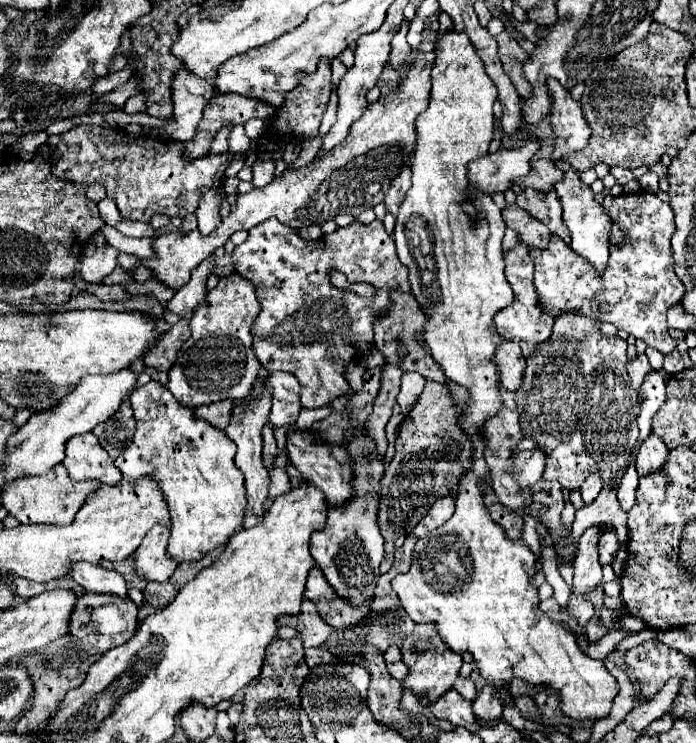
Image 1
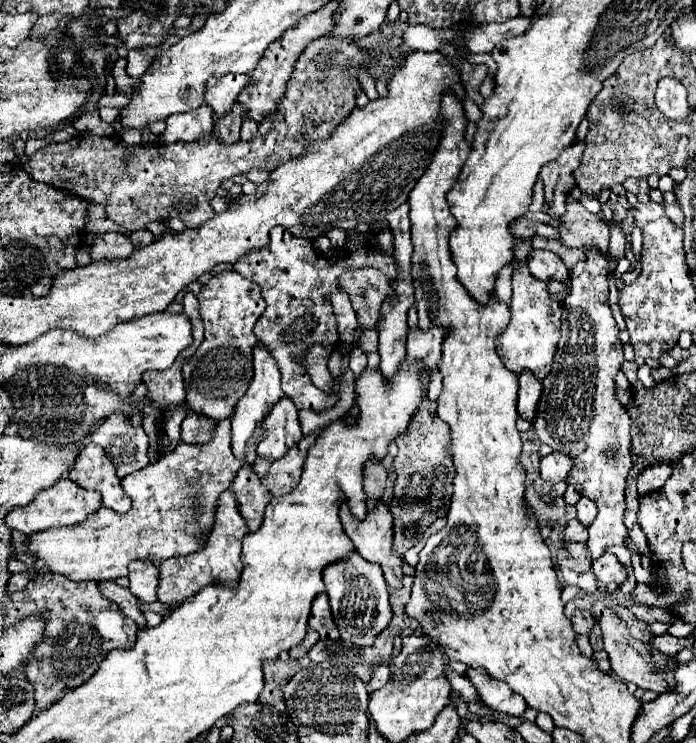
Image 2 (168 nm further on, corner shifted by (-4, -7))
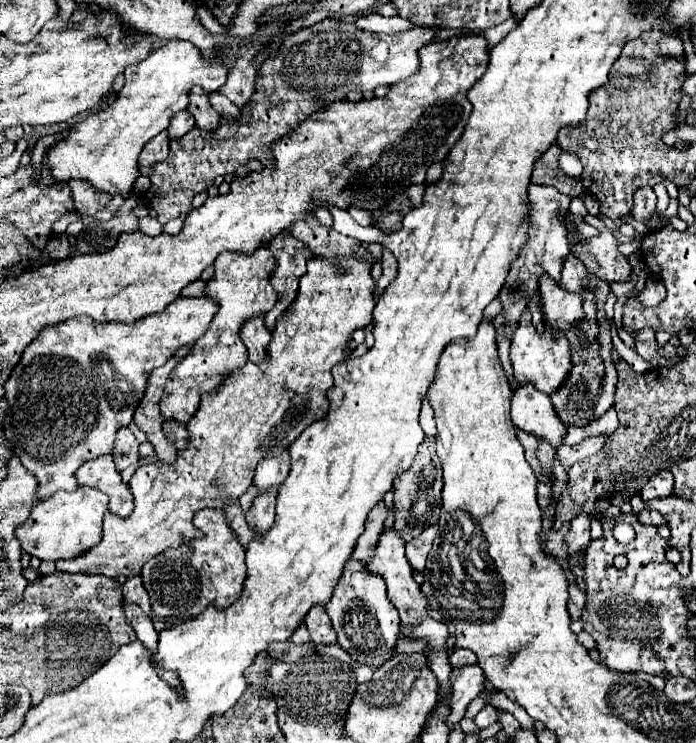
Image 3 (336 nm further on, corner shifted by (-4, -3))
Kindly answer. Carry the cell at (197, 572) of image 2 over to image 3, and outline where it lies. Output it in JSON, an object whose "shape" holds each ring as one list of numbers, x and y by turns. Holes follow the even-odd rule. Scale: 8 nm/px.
{"shape":[[199,510,193,524,205,534,201,540,193,540,181,548,169,548,149,560,141,570,145,590,151,596,153,612,159,618,187,620,203,612,211,602,217,604,217,608,227,608,241,596,243,580,247,576,245,550,235,532,229,528,225,510]]}

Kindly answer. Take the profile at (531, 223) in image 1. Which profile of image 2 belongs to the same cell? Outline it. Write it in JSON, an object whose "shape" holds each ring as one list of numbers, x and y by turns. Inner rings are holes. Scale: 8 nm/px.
{"shape":[[531,250,527,268,529,268,531,276,535,276,537,280,543,280,543,282,549,282,549,280,567,282,569,280,569,270,549,250]]}

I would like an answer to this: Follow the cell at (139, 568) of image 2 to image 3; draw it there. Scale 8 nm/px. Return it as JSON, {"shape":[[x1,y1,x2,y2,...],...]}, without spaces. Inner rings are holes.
{"shape":[[131,576,131,578,127,578,121,588,123,588,123,598,125,598,125,602,135,602,135,604,139,604,139,606,149,614,149,610,151,610,149,594,147,594,145,588,143,588,141,576]]}

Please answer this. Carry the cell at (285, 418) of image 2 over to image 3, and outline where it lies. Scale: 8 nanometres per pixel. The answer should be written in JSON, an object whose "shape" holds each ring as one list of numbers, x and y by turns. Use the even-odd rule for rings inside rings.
{"shape":[[289,450,281,452,281,456,267,456,255,470,255,484,259,492,267,490,269,486,277,486,289,474]]}

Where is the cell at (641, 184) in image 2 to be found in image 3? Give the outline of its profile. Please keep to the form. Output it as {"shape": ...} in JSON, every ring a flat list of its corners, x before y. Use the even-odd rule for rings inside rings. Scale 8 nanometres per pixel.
{"shape":[[644,186,639,188,639,192,635,194,635,204,633,204,633,210,631,214,643,222,645,218,649,218,653,212,656,211,657,198,650,186]]}

